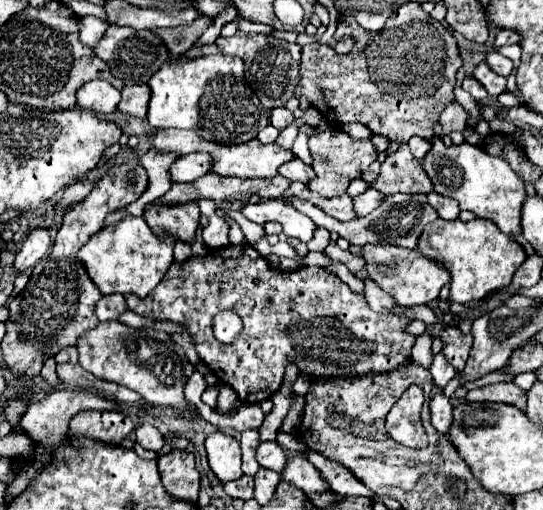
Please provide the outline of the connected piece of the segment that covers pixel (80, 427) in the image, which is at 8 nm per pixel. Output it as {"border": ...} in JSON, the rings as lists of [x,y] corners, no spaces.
{"border":[[[83,410],[70,420],[68,436],[93,436],[107,444],[121,444],[133,430],[133,420],[123,412]]]}

